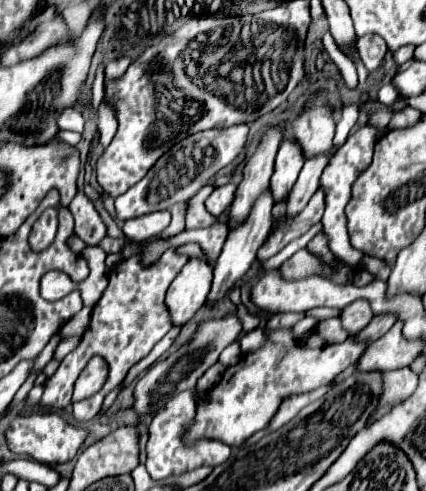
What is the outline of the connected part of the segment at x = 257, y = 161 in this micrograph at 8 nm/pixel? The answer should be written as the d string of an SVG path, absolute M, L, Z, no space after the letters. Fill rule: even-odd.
M284 125L270 127L264 133L264 137L262 137L258 149L254 151L254 155L244 165L242 181L236 189L234 203L232 203L232 209L230 209L228 227L236 227L238 223L242 223L248 217L248 213L250 213L254 201L258 199L258 195L264 193L266 187L270 185L270 177L274 173L274 157L278 153L284 131L286 131Z

